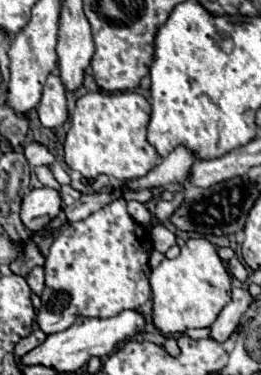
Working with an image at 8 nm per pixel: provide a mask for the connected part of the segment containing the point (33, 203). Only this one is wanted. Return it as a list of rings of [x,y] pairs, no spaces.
[[[51,187],[31,189],[21,203],[21,221],[29,231],[43,229],[61,211],[59,191]]]

